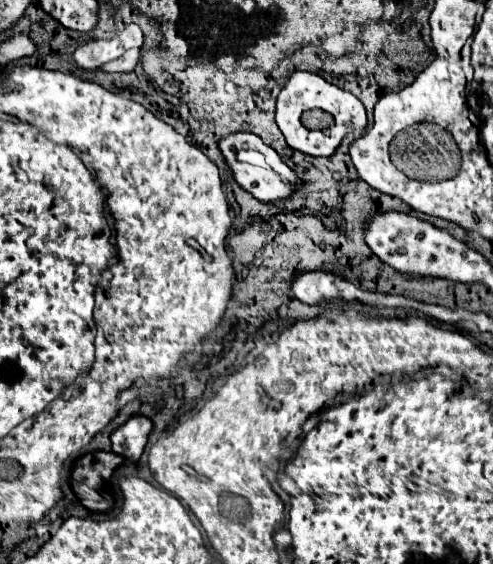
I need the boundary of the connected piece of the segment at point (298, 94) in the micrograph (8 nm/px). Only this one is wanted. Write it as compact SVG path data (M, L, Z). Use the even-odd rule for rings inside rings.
M293 72L293 76L289 78L289 82L285 84L285 88L281 90L281 94L277 98L277 124L279 124L287 144L293 150L299 150L309 156L331 156L347 132L363 130L367 126L367 114L365 114L365 106L361 104L361 100L355 98L351 92L329 84L319 74ZM313 108L329 110L329 114L335 118L335 124L329 126L327 130L307 130L301 124L299 116L305 110L313 110Z

